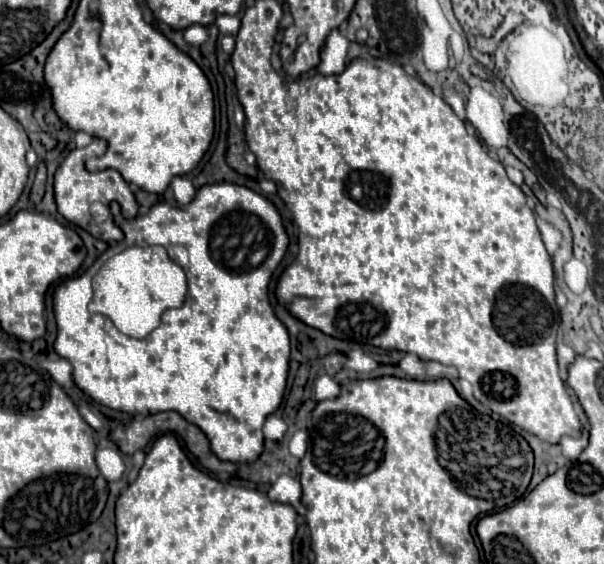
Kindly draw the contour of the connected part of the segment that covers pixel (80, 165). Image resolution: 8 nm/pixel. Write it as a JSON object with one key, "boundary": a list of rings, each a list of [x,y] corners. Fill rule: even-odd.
{"boundary":[[[94,138],[94,142],[86,148],[76,148],[72,150],[64,162],[58,166],[56,174],[54,174],[54,198],[56,198],[56,206],[58,212],[72,224],[84,228],[86,232],[90,232],[92,236],[100,236],[92,216],[90,216],[90,204],[94,202],[102,202],[102,204],[110,204],[110,202],[118,202],[122,208],[122,216],[124,218],[134,218],[138,212],[138,204],[134,200],[132,190],[128,188],[128,184],[124,182],[124,178],[118,174],[118,170],[98,170],[94,174],[90,174],[88,170],[84,170],[84,162],[88,158],[88,154],[104,154],[106,150],[106,142],[100,138]]]}

